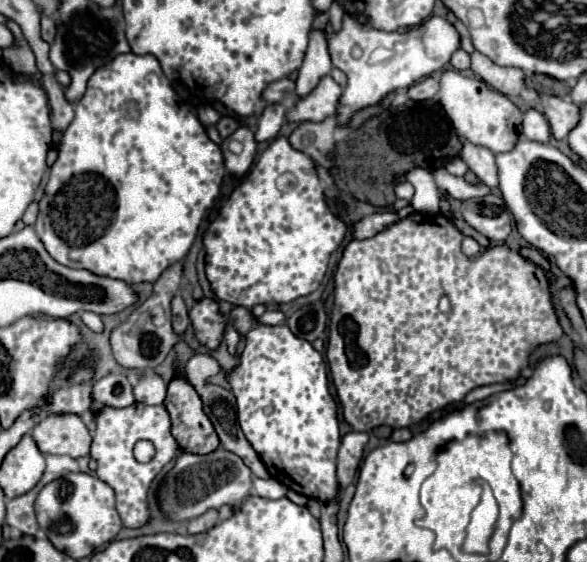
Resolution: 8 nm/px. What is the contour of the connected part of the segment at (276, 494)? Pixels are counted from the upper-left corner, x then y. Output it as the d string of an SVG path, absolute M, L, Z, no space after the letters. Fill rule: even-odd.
M255 478L253 480L253 496L261 496L261 498L283 498L287 492L287 488L283 484L279 484L277 480L273 478L267 478L267 480L261 480L261 478Z

